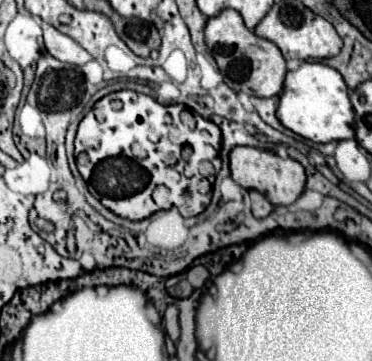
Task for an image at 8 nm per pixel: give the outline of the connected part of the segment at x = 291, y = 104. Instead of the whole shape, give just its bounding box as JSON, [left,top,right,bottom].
[277,62,355,144]

